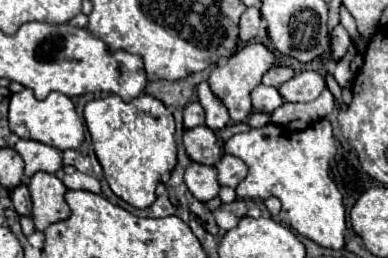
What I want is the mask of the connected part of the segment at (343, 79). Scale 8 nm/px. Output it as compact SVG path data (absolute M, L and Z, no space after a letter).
M351 39L351 46L345 56L337 63L332 74L340 87L351 88L354 82L354 74L350 71L350 64L356 55L356 43Z

